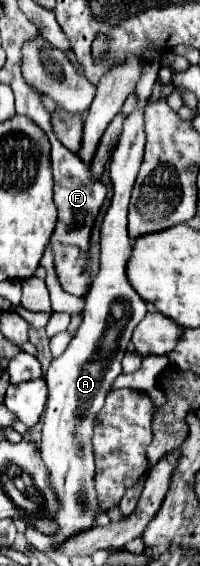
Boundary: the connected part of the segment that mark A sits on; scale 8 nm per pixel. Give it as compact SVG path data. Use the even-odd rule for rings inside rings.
M152 45L140 53L142 59L142 75L134 89L138 99L134 111L124 119L124 127L120 139L114 147L110 159L110 179L112 179L112 205L104 217L100 229L100 273L94 277L92 287L86 295L86 309L82 313L82 325L72 337L68 349L56 357L46 373L46 383L50 389L48 407L44 413L42 441L40 453L48 467L48 481L52 485L52 493L56 493L58 511L54 521L58 523L56 537L52 539L52 547L60 547L68 537L76 533L84 533L96 527L96 515L102 511L98 505L96 489L94 489L94 453L92 453L92 429L96 413L100 413L108 391L112 389L116 377L122 373L122 357L130 345L132 333L140 319L146 315L146 301L132 289L126 277L128 257L132 257L132 239L128 237L128 199L132 193L132 185L136 181L146 133L144 133L144 109L152 95L152 87L158 79L158 71L162 67L162 53L156 53Z

